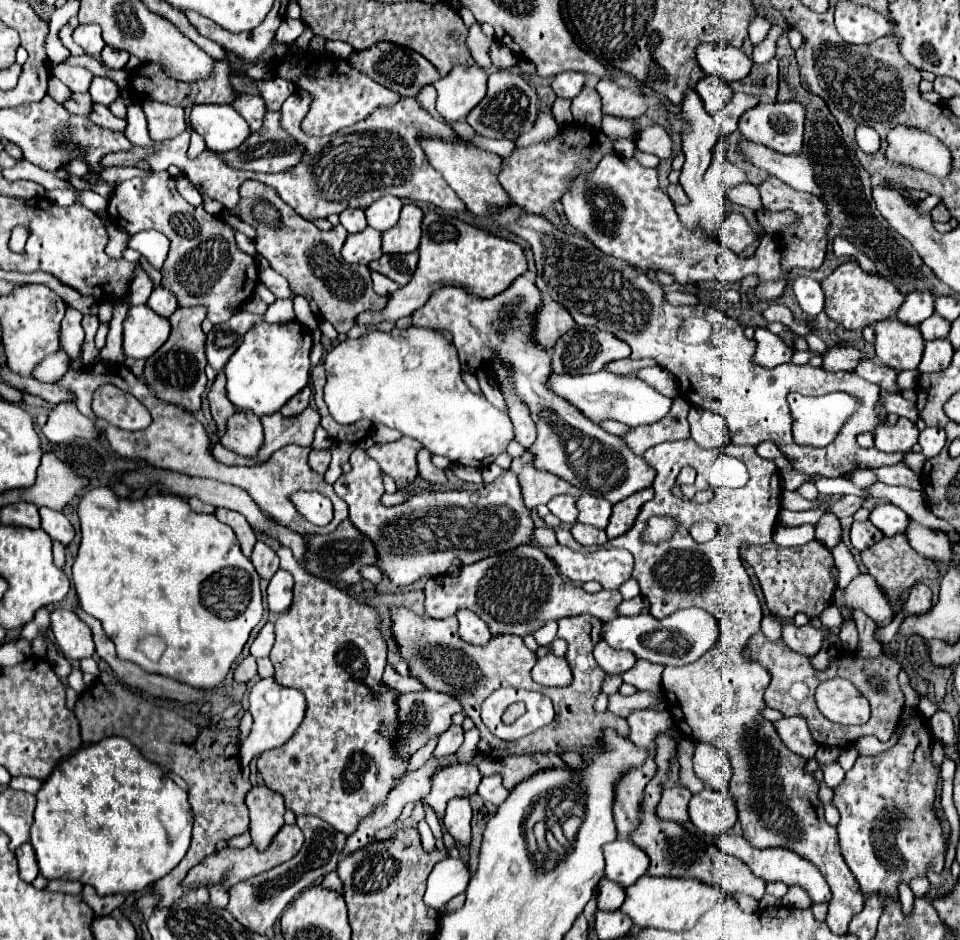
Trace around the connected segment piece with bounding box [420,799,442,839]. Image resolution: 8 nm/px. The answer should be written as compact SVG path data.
M422 799L420 803L424 805L424 811L426 811L426 823L430 825L430 829L432 829L432 833L434 833L434 837L436 837L436 839L438 839L438 837L442 837L442 831L440 831L438 819L436 819L436 813L432 811L432 807L428 807L428 805L426 805L426 801L424 801L424 799Z

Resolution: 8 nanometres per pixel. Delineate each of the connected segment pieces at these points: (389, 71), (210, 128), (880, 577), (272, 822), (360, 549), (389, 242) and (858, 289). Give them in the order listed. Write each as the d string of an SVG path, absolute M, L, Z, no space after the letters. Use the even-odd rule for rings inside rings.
M388 41L376 43L372 47L364 49L364 51L356 51L346 61L354 69L358 69L360 73L366 73L376 83L384 85L390 91L400 93L402 97L414 97L424 85L432 85L432 83L436 83L440 79L438 69L426 57L422 57L420 53L416 53L416 51L408 49L408 47L402 47L402 45L396 45L396 43L388 43Z
M196 105L190 125L204 137L206 147L216 153L238 149L252 133L244 117L230 105Z
M894 535L894 537L882 537L878 543L876 543L876 549L870 547L866 551L862 551L862 563L866 565L868 573L876 579L878 585L882 585L886 589L886 593L890 595L890 599L898 601L900 599L900 593L906 591L908 587L920 583L920 581L934 581L938 579L938 567L934 561L918 555L908 539L900 535Z
M256 785L246 795L246 807L250 811L252 845L264 851L284 825L284 799L268 787Z
M342 523L338 525L336 531L328 533L328 535L302 535L304 537L304 545L306 545L306 553L304 553L304 561L302 561L302 567L338 587L338 589L350 589L354 587L358 581L360 581L360 565L374 565L376 563L376 551L374 551L374 545L370 541L366 541L366 537L362 533L356 533L356 529L352 529L350 523Z
M408 203L400 211L398 223L382 233L382 251L384 253L408 253L416 251L420 243L420 223L422 209L414 203Z
M856 261L842 263L828 279L822 281L822 289L828 297L826 315L846 329L862 329L866 325L876 325L878 321L888 319L904 303L904 295L886 279L868 275L860 269Z

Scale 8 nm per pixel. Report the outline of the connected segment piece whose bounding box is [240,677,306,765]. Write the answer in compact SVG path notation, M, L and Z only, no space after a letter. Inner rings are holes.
M272 677L260 679L258 683L254 683L254 687L250 689L250 707L248 707L248 711L254 717L254 725L250 735L242 741L242 747L240 747L240 757L244 765L248 765L250 759L258 757L260 753L284 745L294 735L300 721L304 719L304 709L306 709L306 701L298 689L282 687Z

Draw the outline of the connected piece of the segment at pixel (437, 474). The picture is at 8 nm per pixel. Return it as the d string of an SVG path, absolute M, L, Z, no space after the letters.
M426 448L419 451L417 455L418 474L431 484L440 484L447 481L444 470L441 470L432 463L431 453Z

